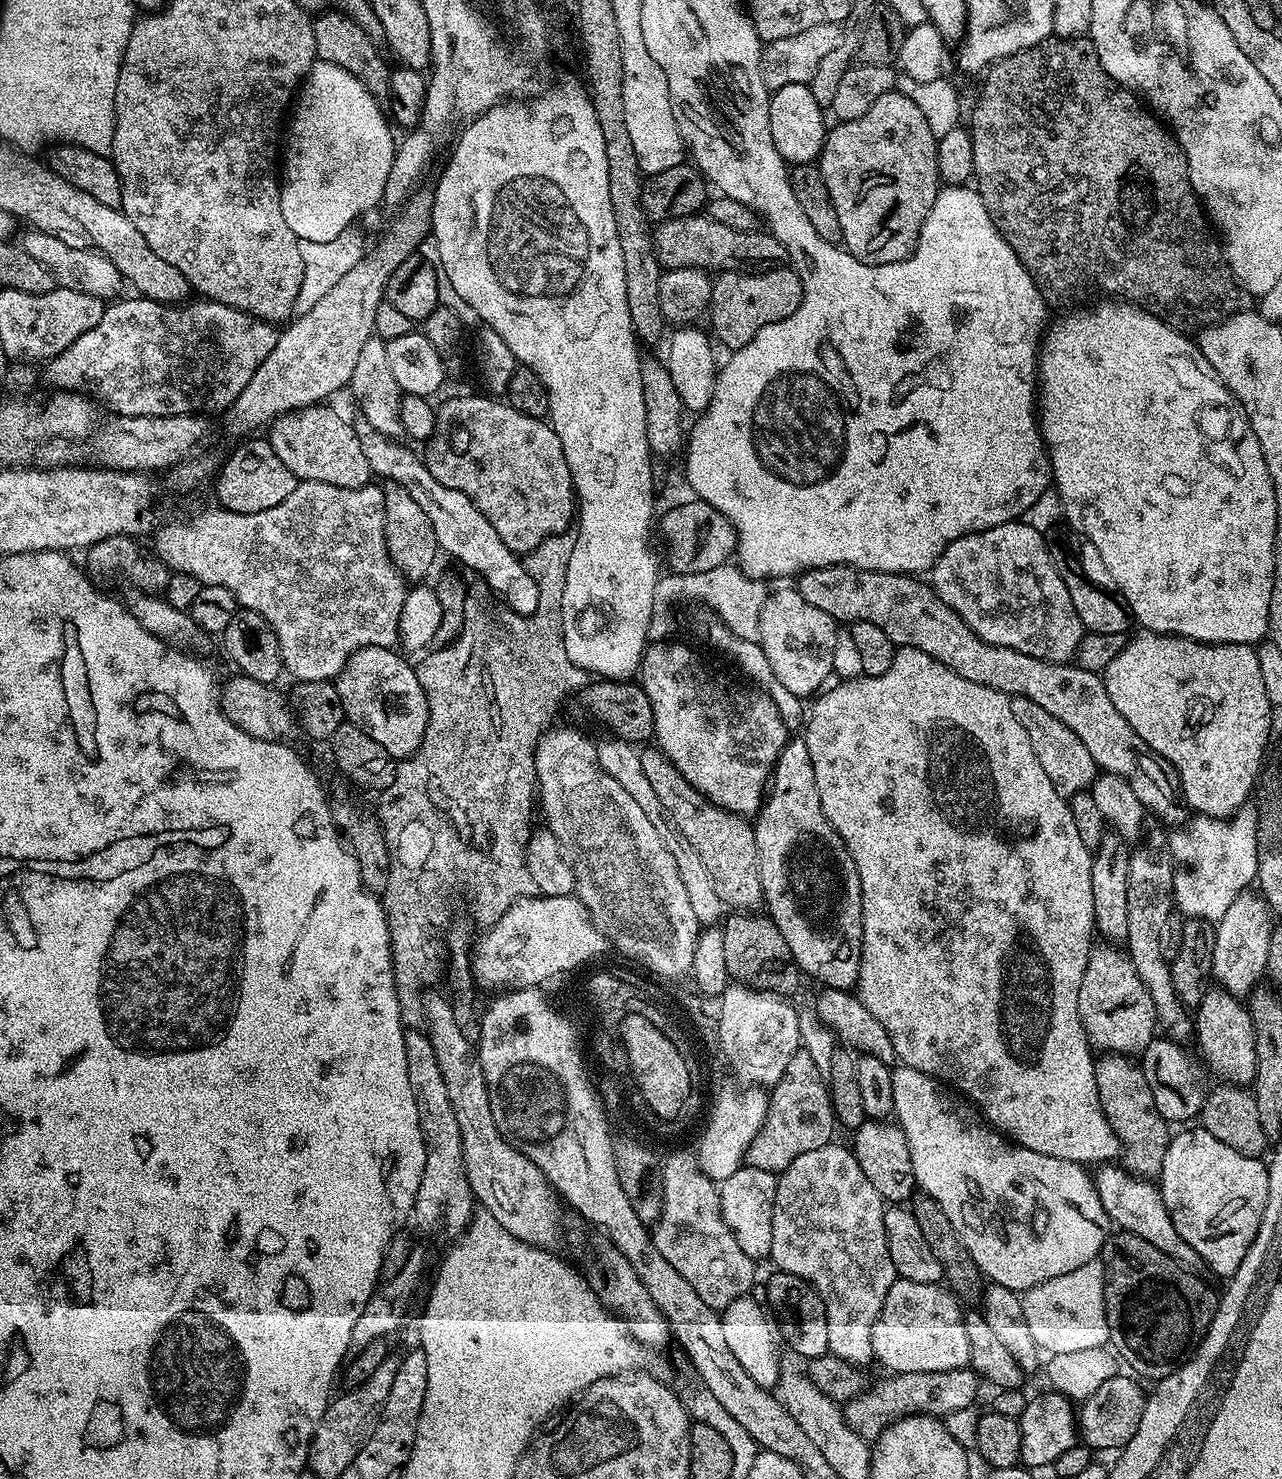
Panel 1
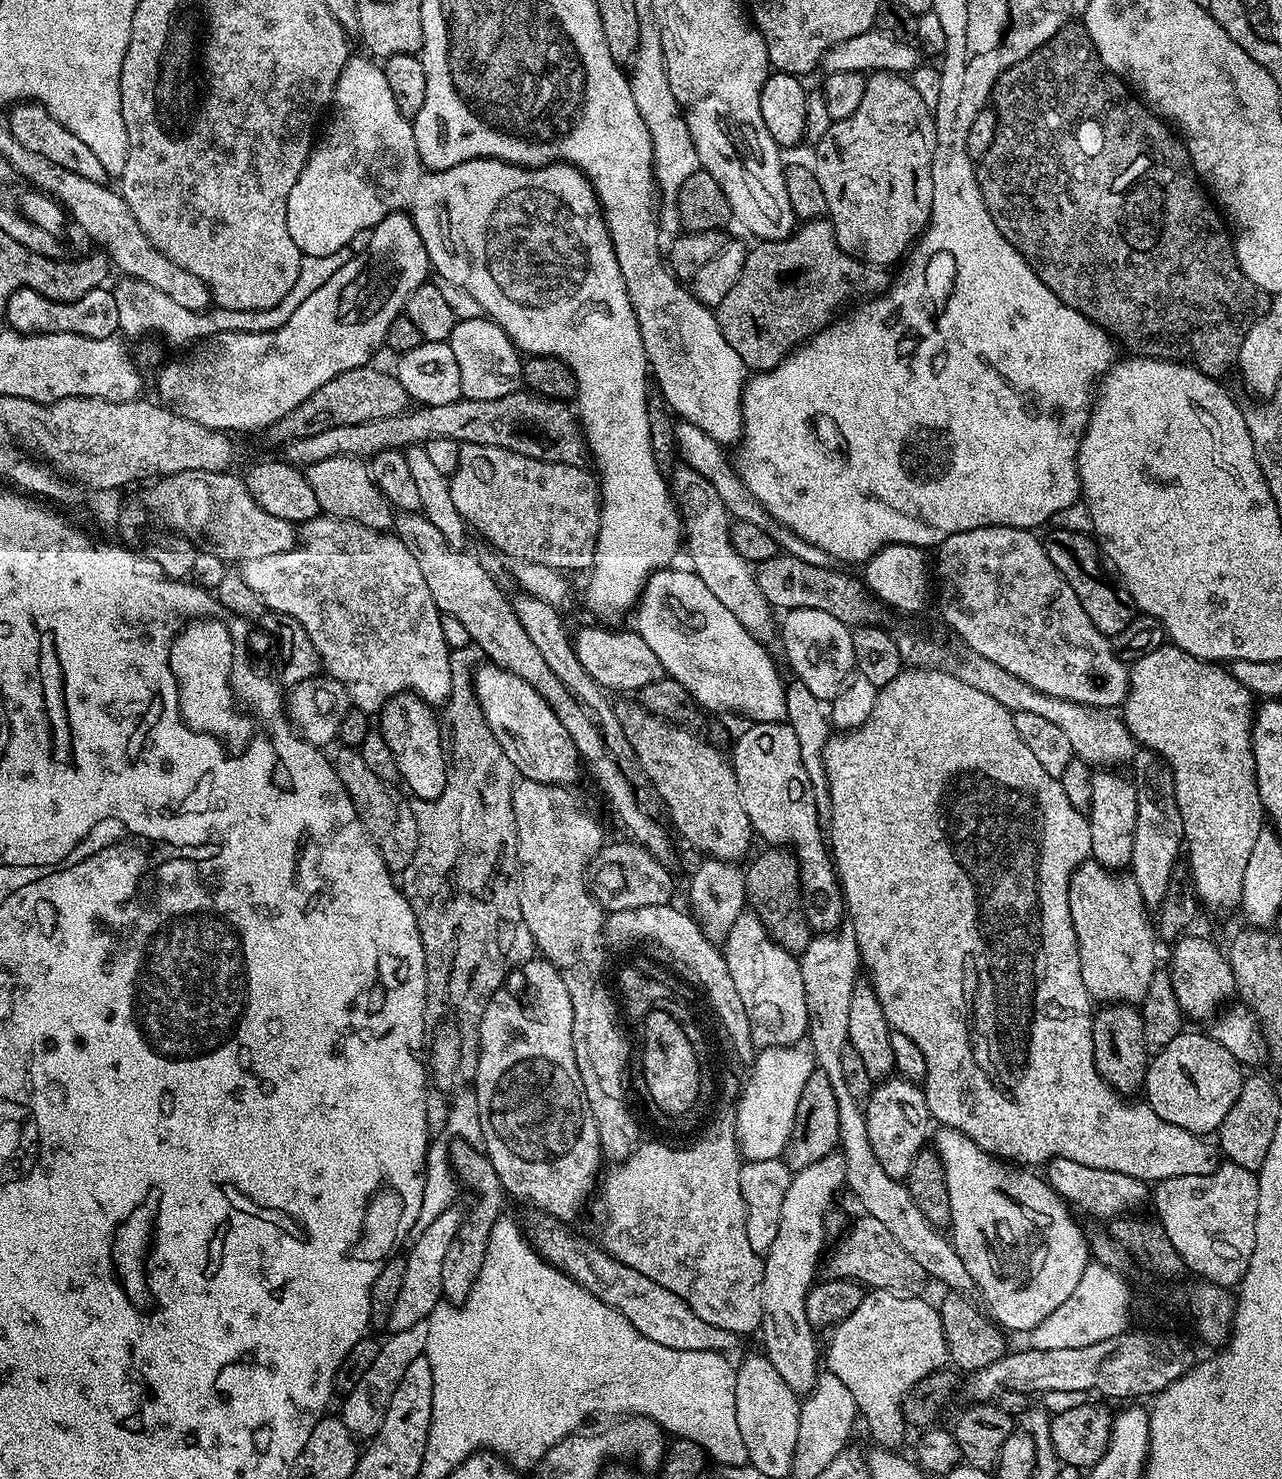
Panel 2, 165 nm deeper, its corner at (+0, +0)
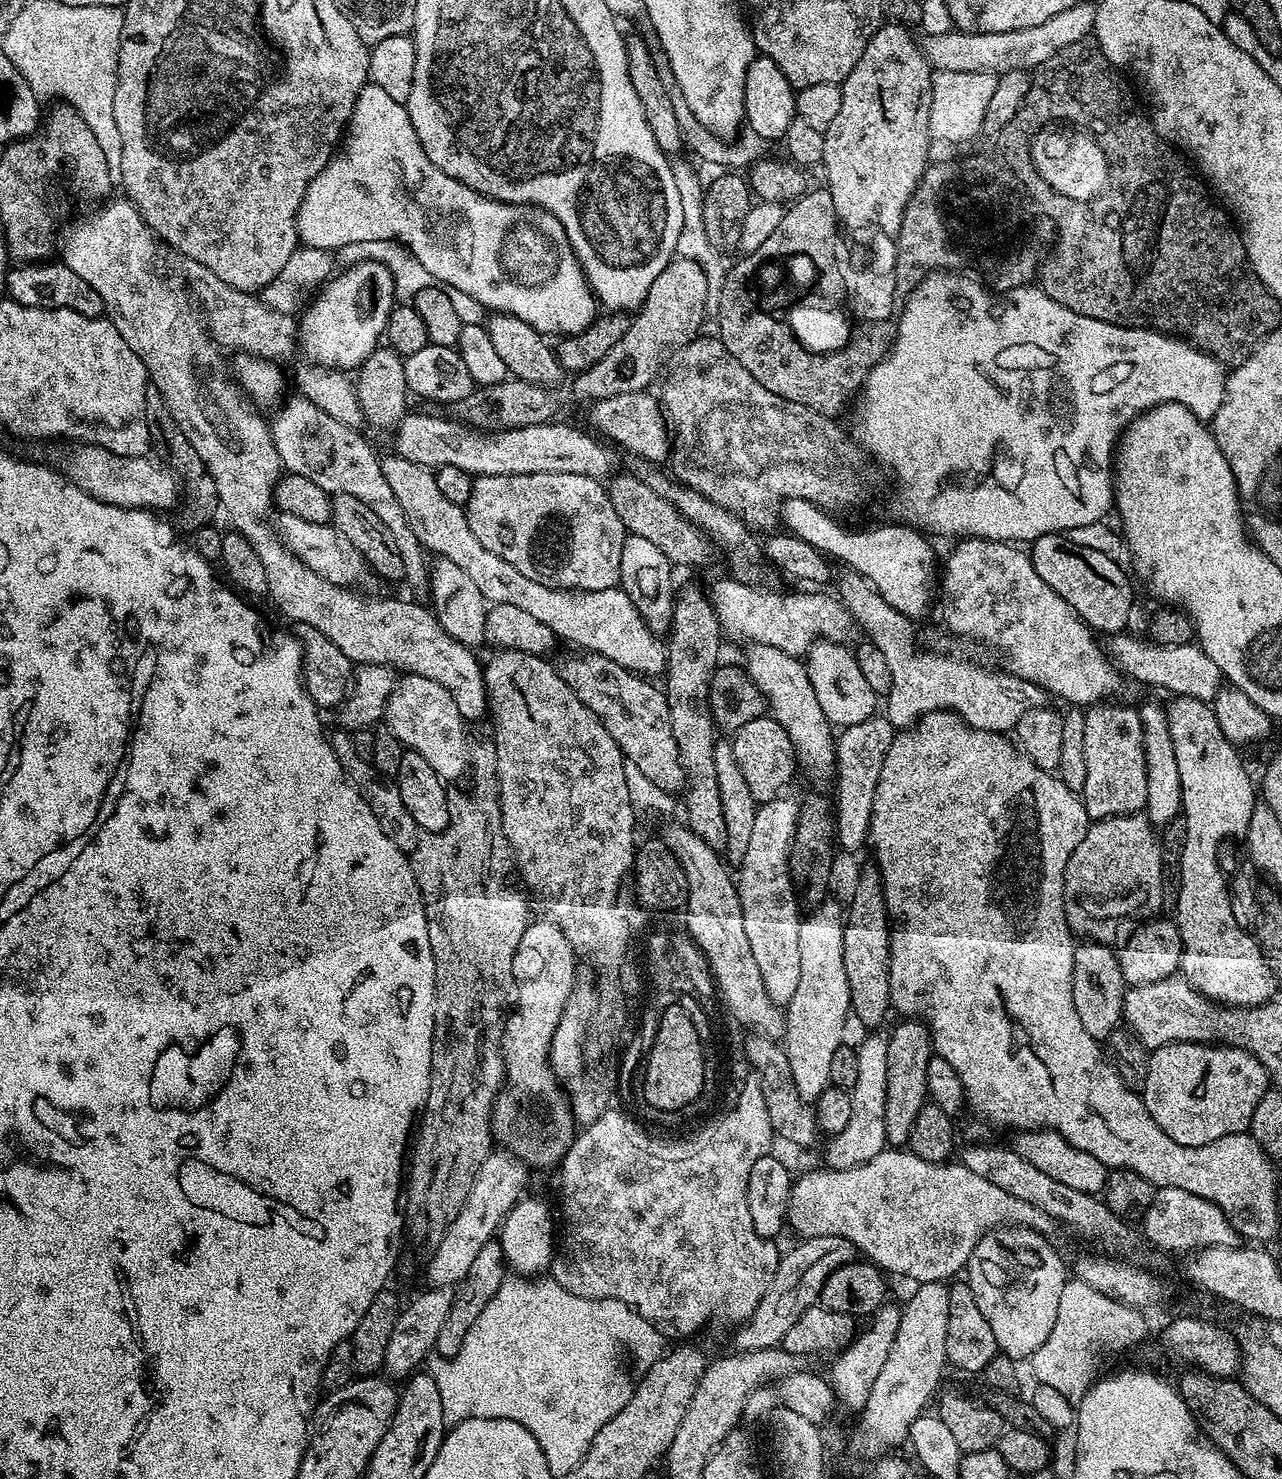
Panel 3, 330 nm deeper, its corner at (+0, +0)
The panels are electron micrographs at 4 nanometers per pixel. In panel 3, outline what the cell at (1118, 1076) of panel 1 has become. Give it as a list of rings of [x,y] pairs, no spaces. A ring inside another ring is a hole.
[[[1091,938],[1077,943],[1074,950],[1074,1010],[1078,1010],[1078,1018],[1082,1018],[1082,1027],[1086,1029],[1086,1034],[1093,1036],[1097,1042],[1104,1042],[1104,1039],[1107,1041],[1117,1031],[1115,1028],[1121,1027],[1124,1018],[1126,985],[1120,969],[1119,955],[1115,951],[1111,952],[1112,950],[1109,945]]]

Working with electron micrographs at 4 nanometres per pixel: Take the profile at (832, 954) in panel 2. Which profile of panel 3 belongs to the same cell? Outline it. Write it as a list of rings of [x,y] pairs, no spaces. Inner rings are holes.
[[[752,644],[749,649],[747,674],[767,698],[772,719],[786,730],[799,765],[808,768],[814,779],[829,781],[835,775],[835,735],[815,697],[805,661],[765,644]]]

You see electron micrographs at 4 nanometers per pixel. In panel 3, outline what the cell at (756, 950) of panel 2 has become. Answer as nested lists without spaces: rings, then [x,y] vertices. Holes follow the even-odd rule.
[[[788,795],[775,796],[757,807],[748,850],[738,865],[742,923],[746,928],[755,961],[758,962],[759,973],[765,982],[766,994],[779,1006],[790,1002],[801,973],[798,934],[802,911],[800,912],[798,892],[794,887],[792,869],[788,863],[800,813],[800,800]]]

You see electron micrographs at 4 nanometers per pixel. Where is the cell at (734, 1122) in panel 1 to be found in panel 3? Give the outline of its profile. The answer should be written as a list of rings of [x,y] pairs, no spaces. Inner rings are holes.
[[[826,900],[809,912],[799,928],[801,973],[797,989],[784,1008],[785,1034],[782,1039],[796,1089],[805,1103],[813,1103],[831,1083],[831,1059],[834,1051],[843,1045],[844,1019],[849,1019],[852,1006],[850,982],[846,982],[846,965],[842,963],[843,909]]]

